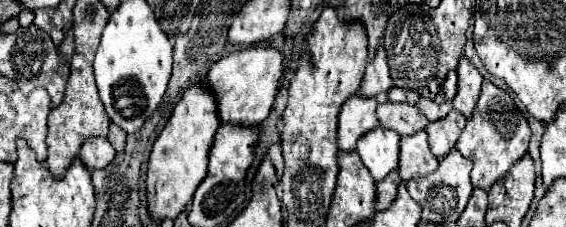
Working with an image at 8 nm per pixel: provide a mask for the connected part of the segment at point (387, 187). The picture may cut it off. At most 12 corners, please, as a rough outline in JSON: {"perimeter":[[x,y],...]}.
{"perimeter":[[392,171],[378,187],[378,211],[394,203],[400,183],[398,171]]}

